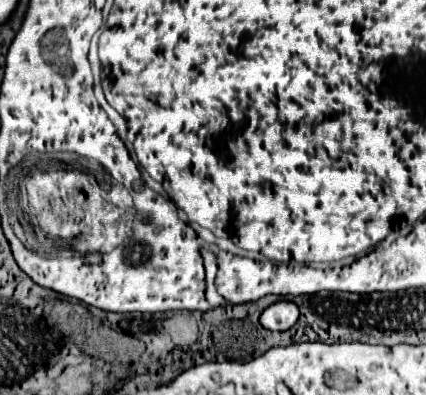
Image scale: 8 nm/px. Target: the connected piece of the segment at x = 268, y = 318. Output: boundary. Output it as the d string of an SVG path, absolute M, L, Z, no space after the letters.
M276 301L260 315L262 327L270 331L290 329L298 319L298 305L292 301Z

